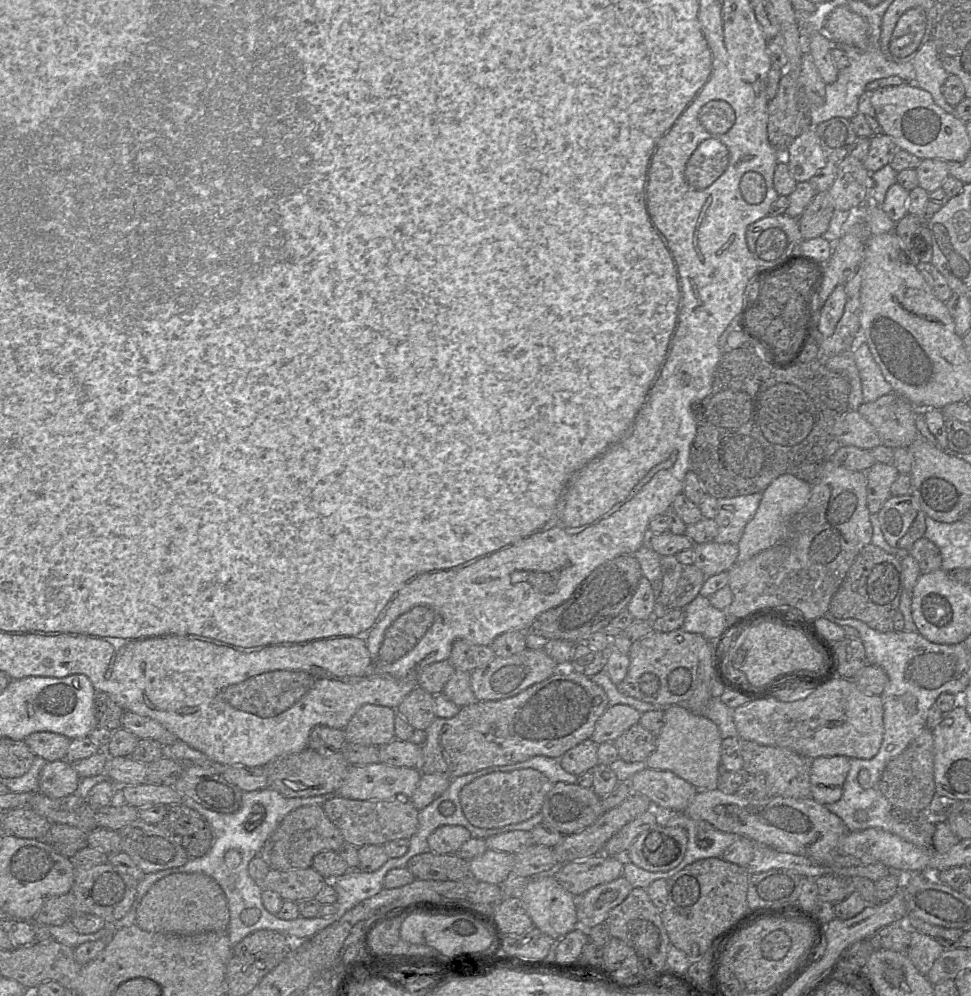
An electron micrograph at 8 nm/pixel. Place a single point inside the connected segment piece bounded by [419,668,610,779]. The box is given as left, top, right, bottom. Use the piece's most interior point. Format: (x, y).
(547, 719)

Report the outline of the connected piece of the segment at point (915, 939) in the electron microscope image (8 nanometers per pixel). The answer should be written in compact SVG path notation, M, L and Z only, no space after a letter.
M912 931L906 955L917 970L926 976L935 960L944 951L945 948L930 936L918 931Z

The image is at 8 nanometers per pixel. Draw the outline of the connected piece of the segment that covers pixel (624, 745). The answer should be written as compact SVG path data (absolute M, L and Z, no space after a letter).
M637 723L622 733L614 742L618 757L627 762L643 762L656 749L656 737Z

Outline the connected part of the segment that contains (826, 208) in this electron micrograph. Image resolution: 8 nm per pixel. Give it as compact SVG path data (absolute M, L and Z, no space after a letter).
M817 192L799 217L799 229L803 240L821 237L827 231L833 213L829 192Z

